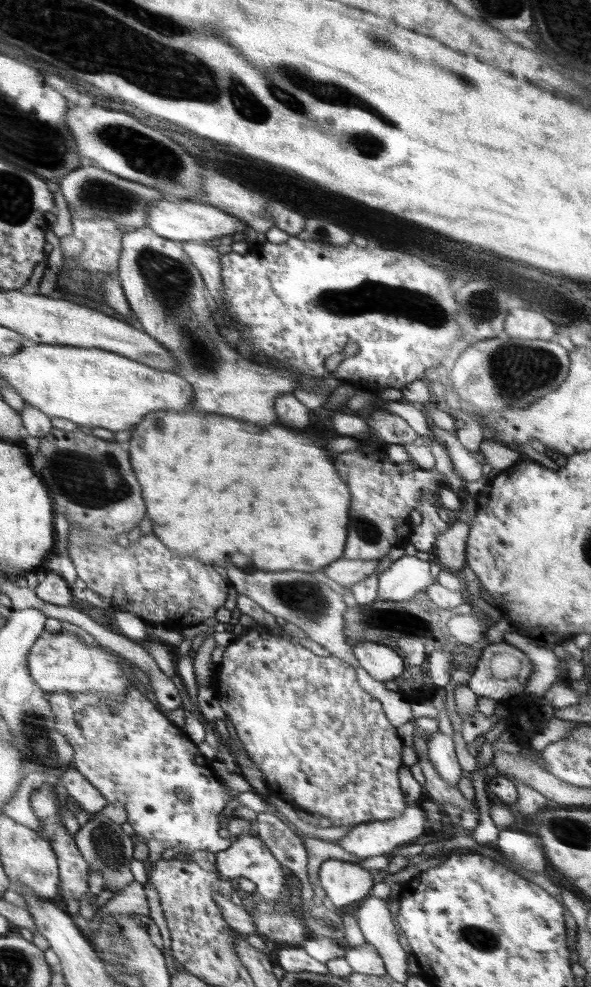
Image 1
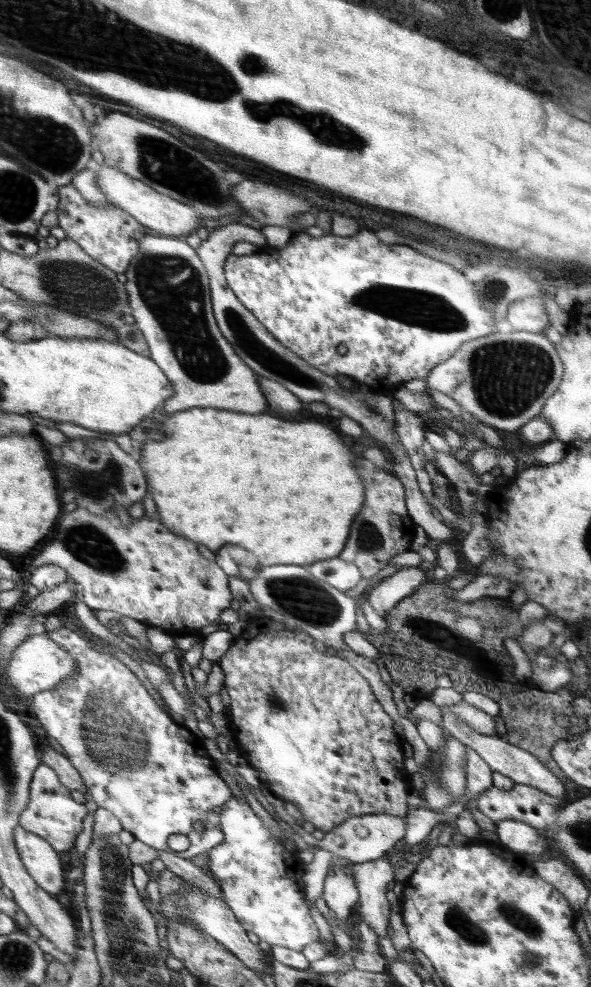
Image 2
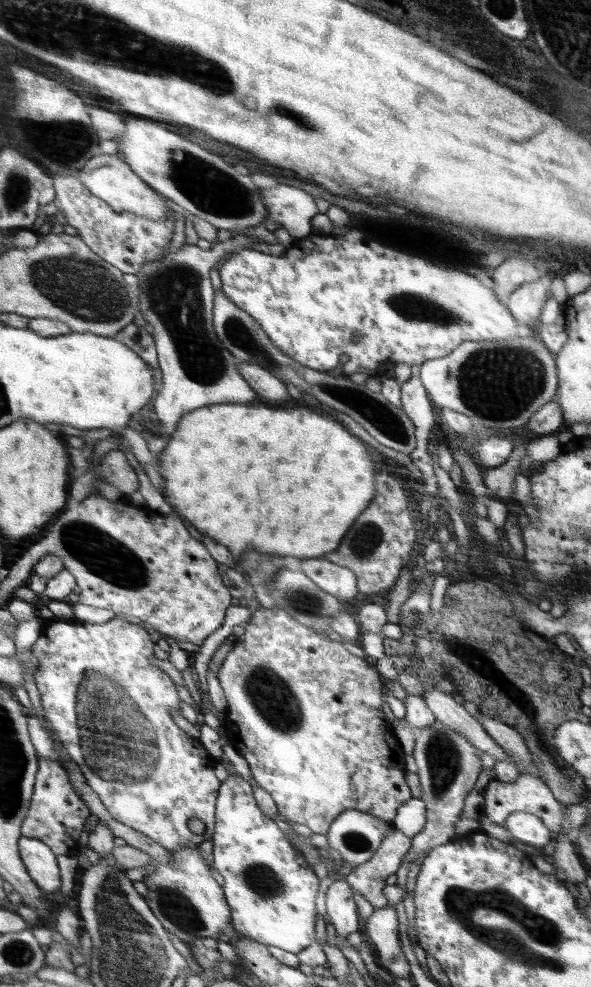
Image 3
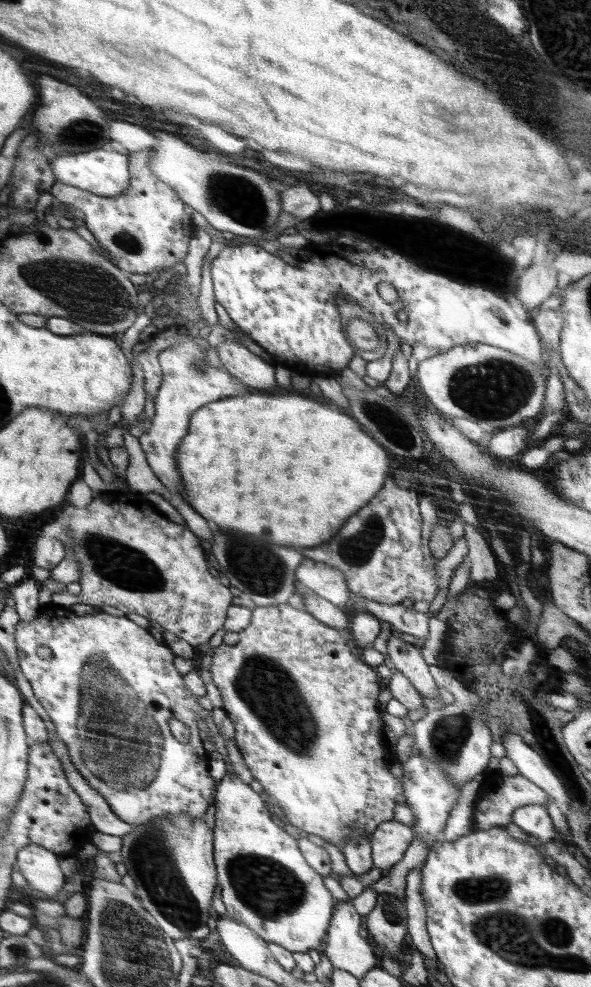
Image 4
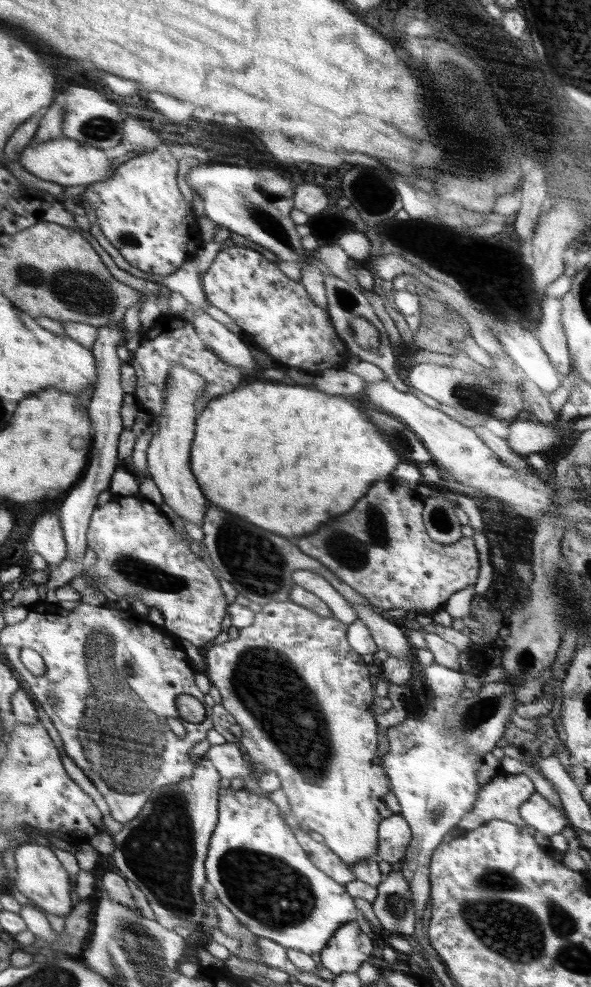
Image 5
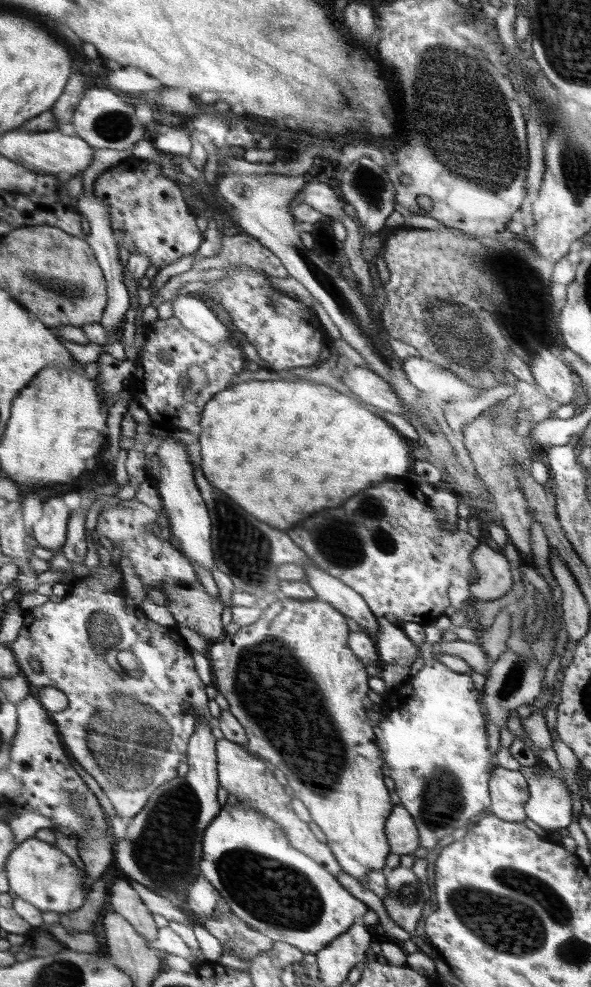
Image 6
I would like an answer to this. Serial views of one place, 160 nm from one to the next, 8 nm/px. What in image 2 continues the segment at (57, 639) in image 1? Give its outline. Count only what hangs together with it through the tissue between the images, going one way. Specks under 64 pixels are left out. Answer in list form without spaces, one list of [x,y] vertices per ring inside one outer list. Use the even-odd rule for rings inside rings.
[[[36,634],[29,636],[13,652],[13,657],[8,661],[4,677],[15,686],[26,703],[30,704],[32,698],[44,689],[53,689],[60,681],[64,681],[74,670],[77,670],[77,662],[73,660],[73,655],[58,646],[47,634]]]

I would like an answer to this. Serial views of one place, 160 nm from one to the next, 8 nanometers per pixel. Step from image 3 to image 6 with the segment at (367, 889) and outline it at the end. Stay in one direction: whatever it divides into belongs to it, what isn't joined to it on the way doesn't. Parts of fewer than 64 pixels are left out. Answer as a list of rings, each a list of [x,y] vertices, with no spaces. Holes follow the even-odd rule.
[[[401,803],[390,813],[385,830],[393,854],[410,855],[421,846],[416,820]]]

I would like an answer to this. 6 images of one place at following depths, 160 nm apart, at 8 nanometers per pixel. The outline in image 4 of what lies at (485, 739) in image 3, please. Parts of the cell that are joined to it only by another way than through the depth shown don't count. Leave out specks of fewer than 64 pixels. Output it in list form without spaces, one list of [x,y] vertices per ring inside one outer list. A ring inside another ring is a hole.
[[[392,634],[389,638],[387,649],[395,668],[412,683],[412,686],[422,696],[441,701],[438,686],[428,671],[430,670],[429,664],[425,662],[426,658],[424,658],[420,648]]]

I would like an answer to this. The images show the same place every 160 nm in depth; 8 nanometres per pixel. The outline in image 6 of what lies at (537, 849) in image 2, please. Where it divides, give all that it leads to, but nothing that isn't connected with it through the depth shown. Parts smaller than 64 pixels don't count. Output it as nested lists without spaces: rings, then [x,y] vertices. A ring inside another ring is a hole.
[[[535,765],[522,766],[520,771],[524,773],[529,786],[529,797],[524,805],[525,815],[549,833],[558,831],[558,828],[567,828],[568,824],[572,822],[572,800],[570,800],[566,786],[562,784],[562,780],[554,776],[556,772],[549,769],[548,776],[538,778],[538,770]]]

